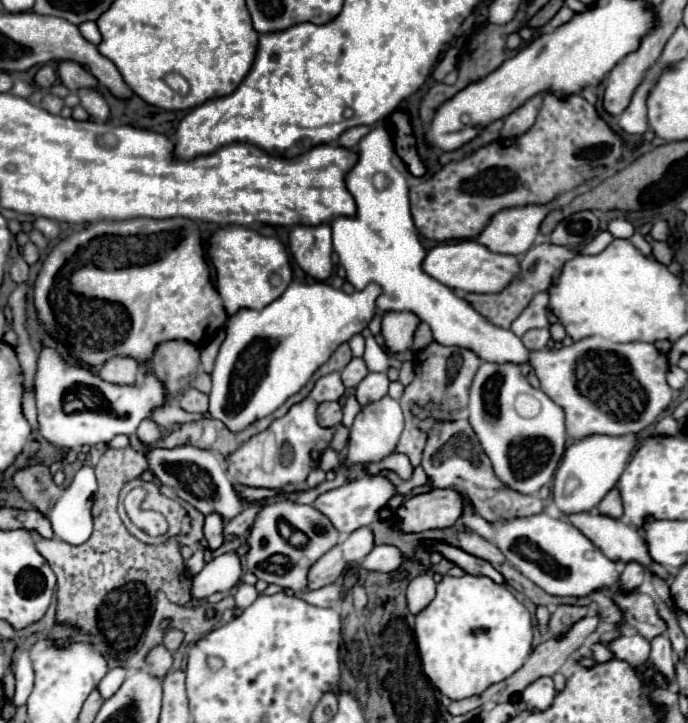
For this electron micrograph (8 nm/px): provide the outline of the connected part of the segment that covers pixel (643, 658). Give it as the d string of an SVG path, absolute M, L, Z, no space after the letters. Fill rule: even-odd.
M622 635L608 643L608 649L614 653L614 657L628 661L634 667L642 667L648 663L650 655L650 643L642 635Z

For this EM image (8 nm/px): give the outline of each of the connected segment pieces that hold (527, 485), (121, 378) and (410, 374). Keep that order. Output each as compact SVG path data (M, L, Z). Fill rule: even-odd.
M484 361L476 371L470 387L468 401L470 425L474 427L482 449L492 461L492 467L500 481L520 493L536 493L542 485L550 483L554 471L566 449L564 411L540 389L532 387L522 375L518 363L488 363ZM530 393L540 401L540 413L536 417L520 417L516 413L516 397Z
M122 355L106 359L96 371L104 381L118 385L132 385L138 379L138 363L132 357L122 357Z
M403 361L399 369L399 381L404 385L409 385L414 379L414 364L411 361Z

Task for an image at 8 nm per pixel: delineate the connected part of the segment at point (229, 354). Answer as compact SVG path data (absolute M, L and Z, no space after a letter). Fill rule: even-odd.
M324 281L316 283L290 283L288 289L282 293L280 299L272 301L268 307L254 311L254 309L240 309L232 315L226 323L226 339L218 351L212 371L212 391L210 391L210 417L220 419L228 429L242 431L250 423L260 417L274 413L288 397L298 393L312 377L312 373L328 361L328 357L336 351L338 345L350 341L358 335L372 317L376 315L376 299L380 297L382 289L376 283L370 283L362 291L354 291L352 295L344 293L342 289L334 289Z

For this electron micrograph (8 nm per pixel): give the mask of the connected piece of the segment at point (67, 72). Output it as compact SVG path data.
M60 61L58 75L70 91L76 91L80 87L98 87L96 79L82 65L78 65L74 61Z

